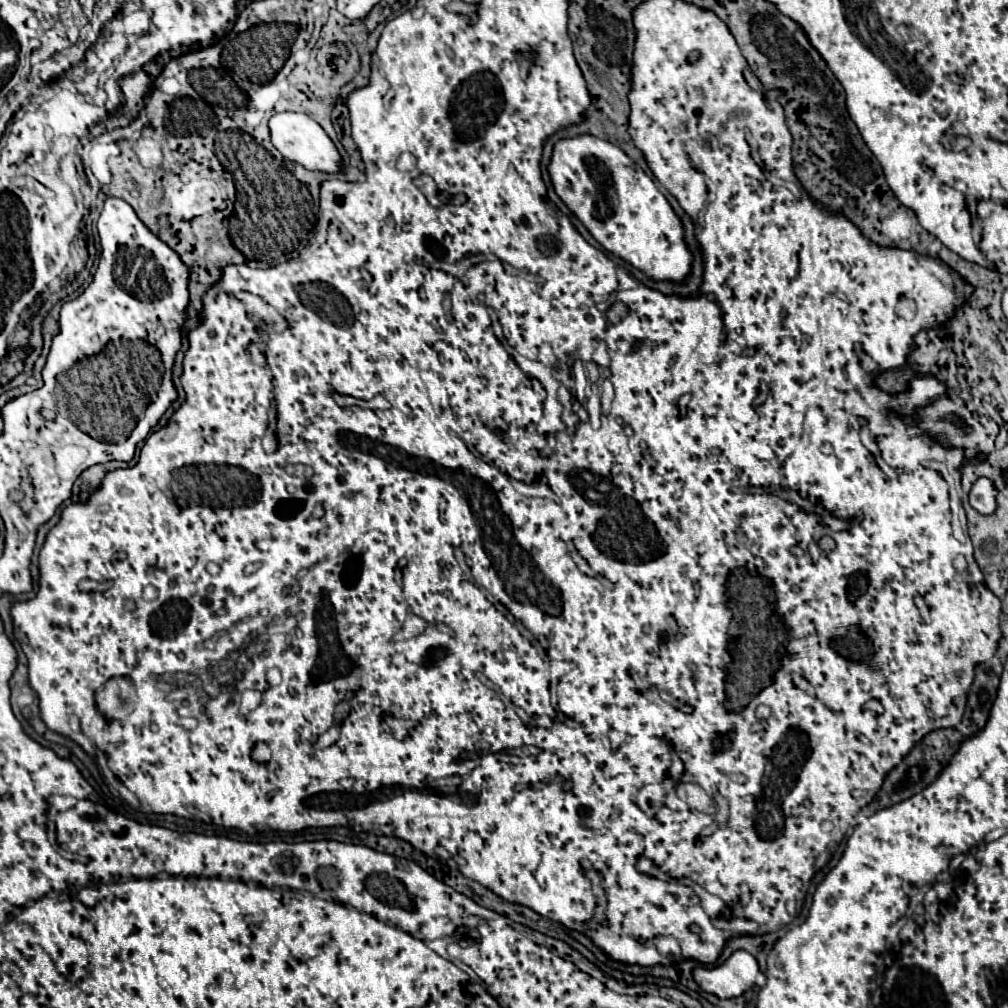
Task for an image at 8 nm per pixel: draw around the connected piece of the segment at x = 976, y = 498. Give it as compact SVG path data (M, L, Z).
M980 478L972 492L970 492L970 504L980 514L992 514L996 510L996 488L988 478Z

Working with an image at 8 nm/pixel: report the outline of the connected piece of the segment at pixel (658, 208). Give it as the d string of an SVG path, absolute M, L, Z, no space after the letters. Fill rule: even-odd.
M594 136L560 140L554 146L548 172L556 194L608 252L642 270L654 282L682 282L690 274L694 256L684 242L684 226L680 218L672 210L666 196L656 188L654 180L618 146Z

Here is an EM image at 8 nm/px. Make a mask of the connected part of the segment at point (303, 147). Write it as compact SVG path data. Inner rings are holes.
M280 112L270 118L270 134L272 134L272 144L276 150L290 162L296 162L308 170L316 172L340 172L344 168L342 156L330 136L324 132L324 128L314 122L310 116L300 114L300 112Z

